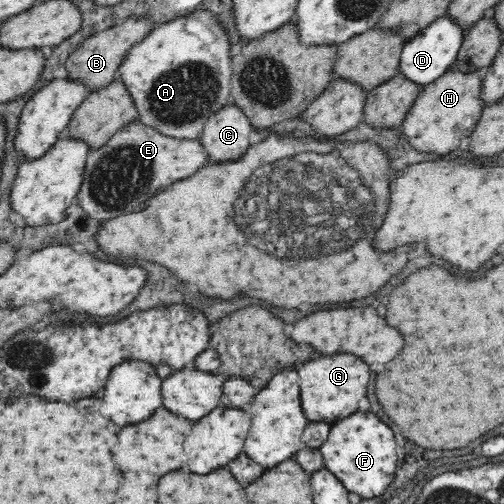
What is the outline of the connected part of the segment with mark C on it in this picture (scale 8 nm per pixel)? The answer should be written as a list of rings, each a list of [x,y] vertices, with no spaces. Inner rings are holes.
[[[230,100],[230,104],[220,108],[206,120],[199,139],[210,159],[220,160],[220,162],[222,160],[232,160],[232,158],[244,154],[246,148],[250,146],[249,136],[253,128],[254,126],[251,124],[249,117],[245,115],[245,112]]]

